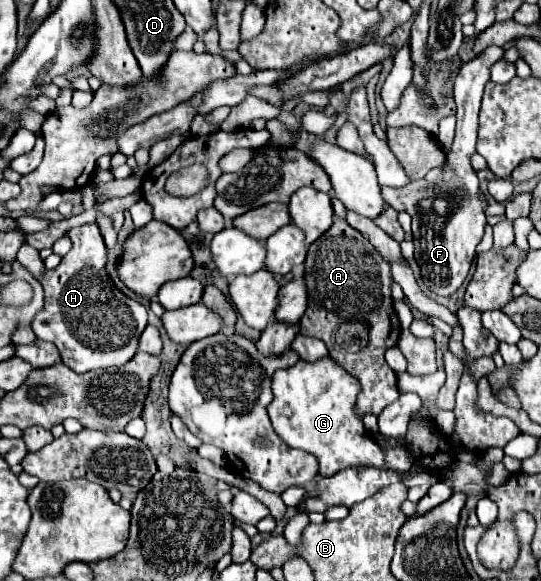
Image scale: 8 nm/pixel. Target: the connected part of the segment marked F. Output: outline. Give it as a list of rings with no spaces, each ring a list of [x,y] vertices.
[[[488,46],[478,58],[464,64],[454,80],[454,100],[456,100],[456,138],[448,152],[448,162],[444,166],[444,176],[438,184],[426,184],[418,180],[408,188],[408,192],[396,192],[396,188],[380,188],[386,204],[398,212],[406,210],[412,216],[414,234],[414,258],[422,270],[424,284],[440,294],[454,294],[468,276],[472,260],[476,256],[476,246],[484,236],[486,216],[484,202],[478,196],[478,176],[470,164],[472,154],[476,154],[478,138],[478,112],[484,92],[484,84],[490,80],[490,66],[504,54],[498,46]]]

